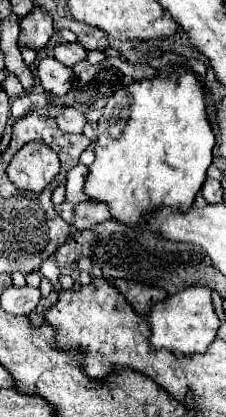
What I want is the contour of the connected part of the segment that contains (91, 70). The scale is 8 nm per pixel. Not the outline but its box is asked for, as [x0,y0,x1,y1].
[61,61,127,113]

